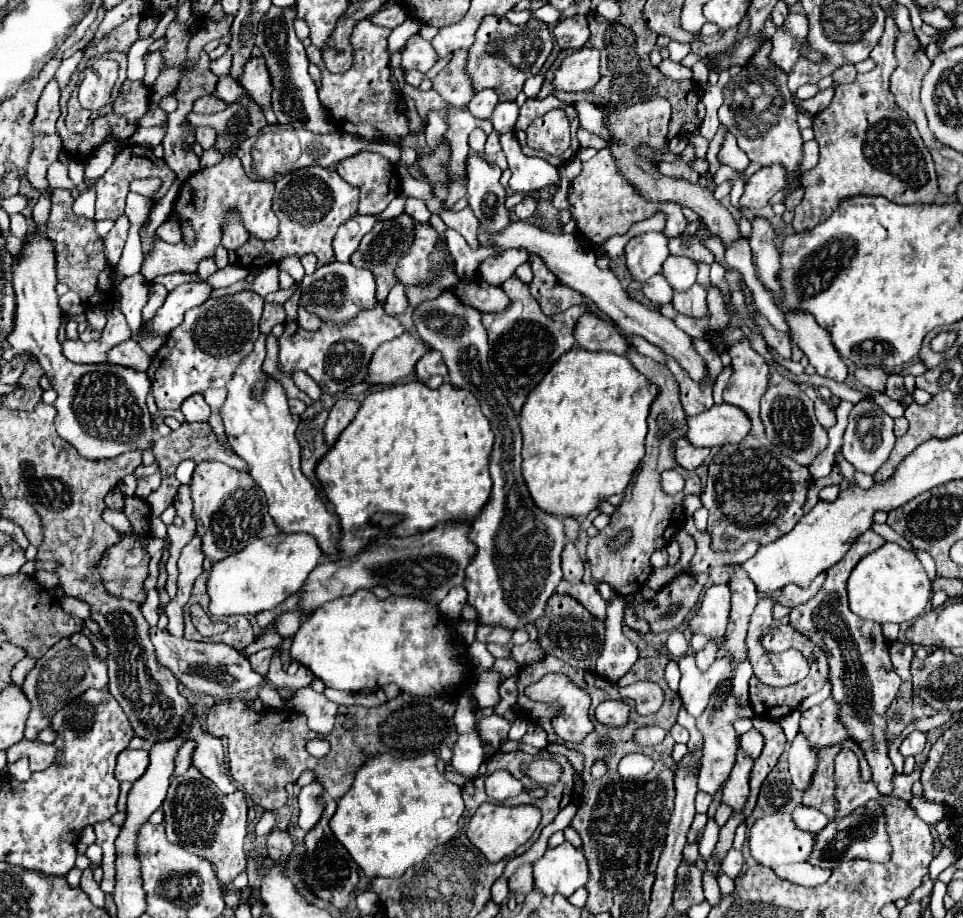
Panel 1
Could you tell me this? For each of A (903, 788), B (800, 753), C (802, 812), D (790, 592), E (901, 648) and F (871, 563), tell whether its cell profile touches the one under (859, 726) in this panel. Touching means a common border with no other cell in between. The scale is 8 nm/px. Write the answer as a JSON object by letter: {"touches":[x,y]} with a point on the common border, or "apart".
{"A":{"touches":[892,784]},"B":"apart","C":"apart","D":{"touches":[814,595]},"E":{"touches":[892,662]},"F":{"touches":[847,592]}}

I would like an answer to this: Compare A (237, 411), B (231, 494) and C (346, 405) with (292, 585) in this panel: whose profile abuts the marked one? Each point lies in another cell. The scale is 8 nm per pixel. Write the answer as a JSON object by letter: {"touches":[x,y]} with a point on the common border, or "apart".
{"A":{"touches":[308,534]},"B":{"touches":[246,545]},"C":"apart"}

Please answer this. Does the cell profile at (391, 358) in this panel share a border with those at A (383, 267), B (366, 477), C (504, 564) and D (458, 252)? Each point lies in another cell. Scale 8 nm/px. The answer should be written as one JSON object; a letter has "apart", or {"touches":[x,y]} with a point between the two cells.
{"A":"apart","B":{"touches":[391,384]},"C":{"touches":[425,343]},"D":"apart"}

